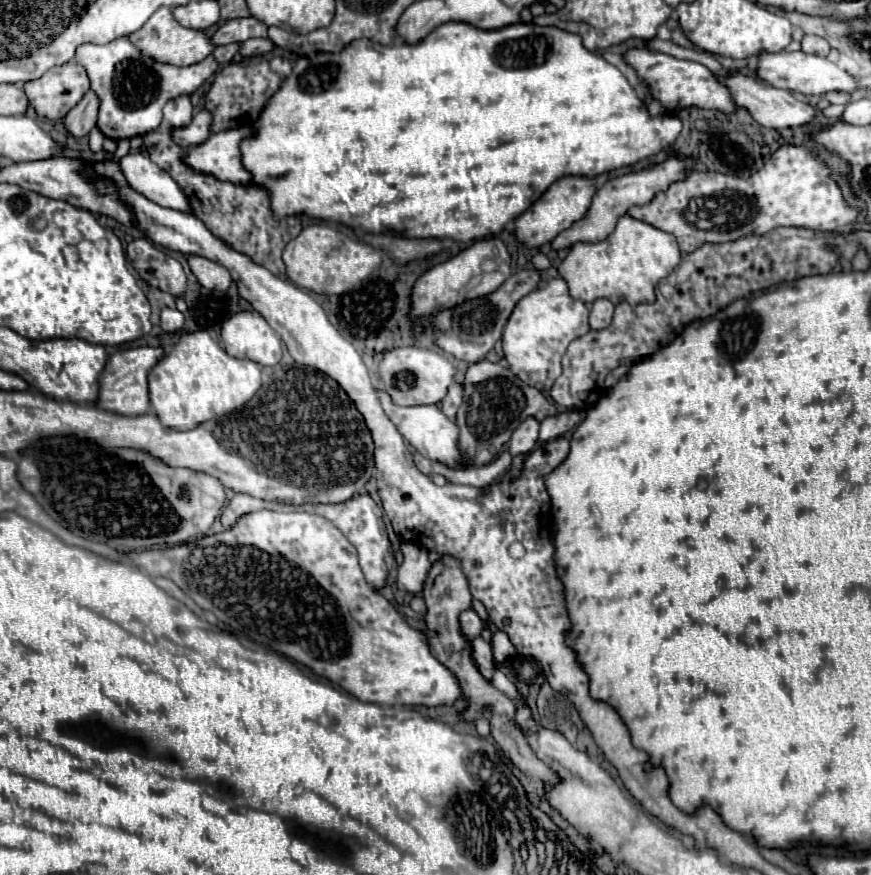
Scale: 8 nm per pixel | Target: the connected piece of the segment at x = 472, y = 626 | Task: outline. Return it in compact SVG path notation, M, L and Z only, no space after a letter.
M467 609L459 615L459 621L461 621L461 631L465 633L465 637L469 639L475 639L481 635L483 631L483 621L479 619L479 615L473 611L473 609Z

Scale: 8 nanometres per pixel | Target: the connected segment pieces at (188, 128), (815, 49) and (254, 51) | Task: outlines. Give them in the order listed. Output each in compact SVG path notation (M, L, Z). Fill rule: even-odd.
M199 111L189 125L173 127L171 139L173 139L173 143L177 143L183 149L199 145L209 137L209 125L211 125L211 113L209 111Z
M805 35L803 41L801 41L801 49L805 53L811 53L811 55L819 55L819 57L827 57L831 47L829 43L825 43L825 39L817 37L817 35Z
M249 39L241 45L241 55L245 57L251 57L251 55L265 55L265 53L271 53L273 51L273 41L271 39Z

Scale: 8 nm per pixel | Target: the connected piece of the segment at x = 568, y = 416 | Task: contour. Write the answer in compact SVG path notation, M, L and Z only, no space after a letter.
M573 411L573 413L559 413L557 417L543 419L539 441L551 441L551 439L557 439L561 435L567 435L569 431L573 431L577 427L581 417L583 415L579 411Z

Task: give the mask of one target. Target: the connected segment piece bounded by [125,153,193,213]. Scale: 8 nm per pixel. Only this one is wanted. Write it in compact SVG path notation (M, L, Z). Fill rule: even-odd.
M141 153L125 155L125 181L137 193L145 195L149 201L161 207L193 213L189 207L189 199L181 191L181 187L171 179L167 171L157 167L147 155Z

